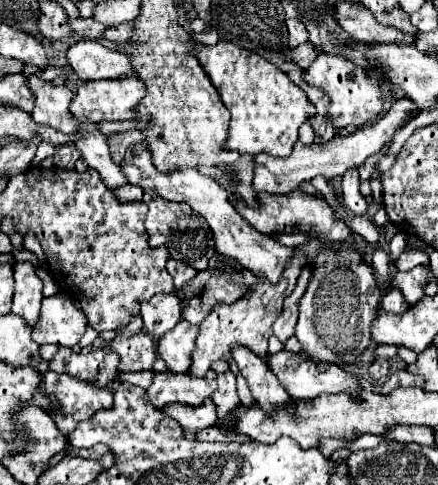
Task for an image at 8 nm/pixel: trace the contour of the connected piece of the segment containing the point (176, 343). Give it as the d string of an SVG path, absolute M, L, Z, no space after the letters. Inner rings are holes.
M179 321L169 333L165 333L165 337L161 337L159 353L165 359L167 369L171 373L189 371L197 333L199 333L197 325L189 325L189 321Z

